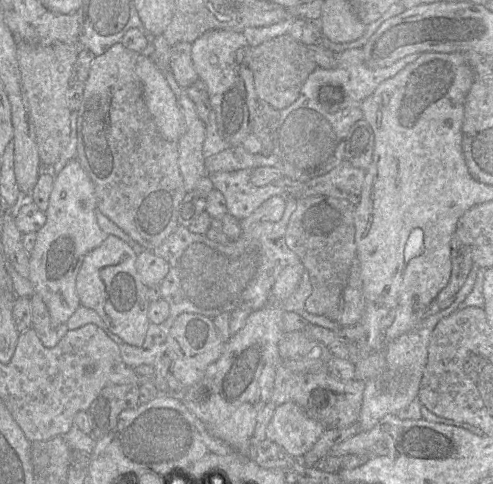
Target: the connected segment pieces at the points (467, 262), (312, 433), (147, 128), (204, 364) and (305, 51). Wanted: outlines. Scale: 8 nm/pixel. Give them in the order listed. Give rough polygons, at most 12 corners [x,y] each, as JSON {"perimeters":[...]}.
{"perimeters":[[[453,234],[451,272],[435,298],[453,301],[474,263],[469,246]],[[297,404],[275,408],[266,439],[302,457],[326,429]],[[92,61],[76,158],[97,207],[143,249],[177,228],[177,142],[135,67]],[[182,313],[166,338],[171,372],[198,383],[224,343],[212,319]],[[290,33],[249,46],[258,100],[278,110],[319,67]]]}

